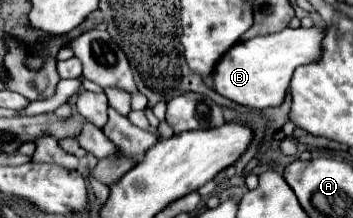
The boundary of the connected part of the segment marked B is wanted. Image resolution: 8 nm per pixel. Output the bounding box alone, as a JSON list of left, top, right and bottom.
[212,27,326,107]

